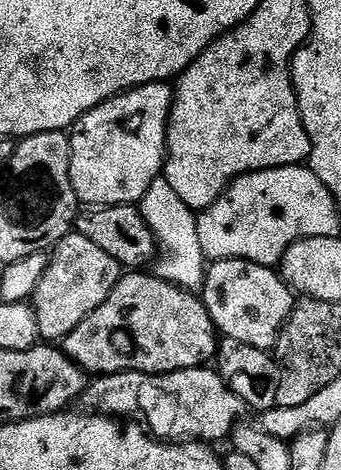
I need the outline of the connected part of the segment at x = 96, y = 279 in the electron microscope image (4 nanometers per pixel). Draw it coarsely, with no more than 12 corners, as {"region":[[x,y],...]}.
{"region":[[67,235],[30,302],[40,338],[63,341],[118,285],[122,268]]}

